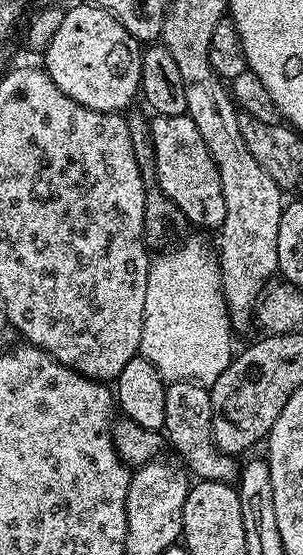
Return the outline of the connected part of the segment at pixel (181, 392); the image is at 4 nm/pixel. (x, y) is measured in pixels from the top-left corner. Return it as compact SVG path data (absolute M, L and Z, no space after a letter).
M173 381L165 391L165 423L162 427L166 440L179 452L198 480L238 482L240 462L232 454L222 453L213 439L213 407L208 386L195 381Z

